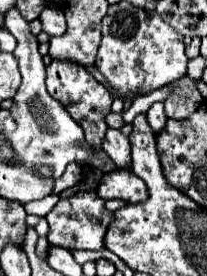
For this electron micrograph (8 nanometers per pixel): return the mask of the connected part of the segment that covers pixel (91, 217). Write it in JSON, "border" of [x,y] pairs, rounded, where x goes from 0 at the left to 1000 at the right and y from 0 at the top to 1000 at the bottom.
{"border":[[[459,692],[430,699],[372,699],[333,721],[295,721],[227,779],[217,793],[237,801],[237,851],[227,873],[237,888],[275,888],[275,895],[314,895],[314,902],[498,902],[498,859],[517,844],[527,808],[546,801],[546,772],[517,764],[507,728],[469,714]]]}

